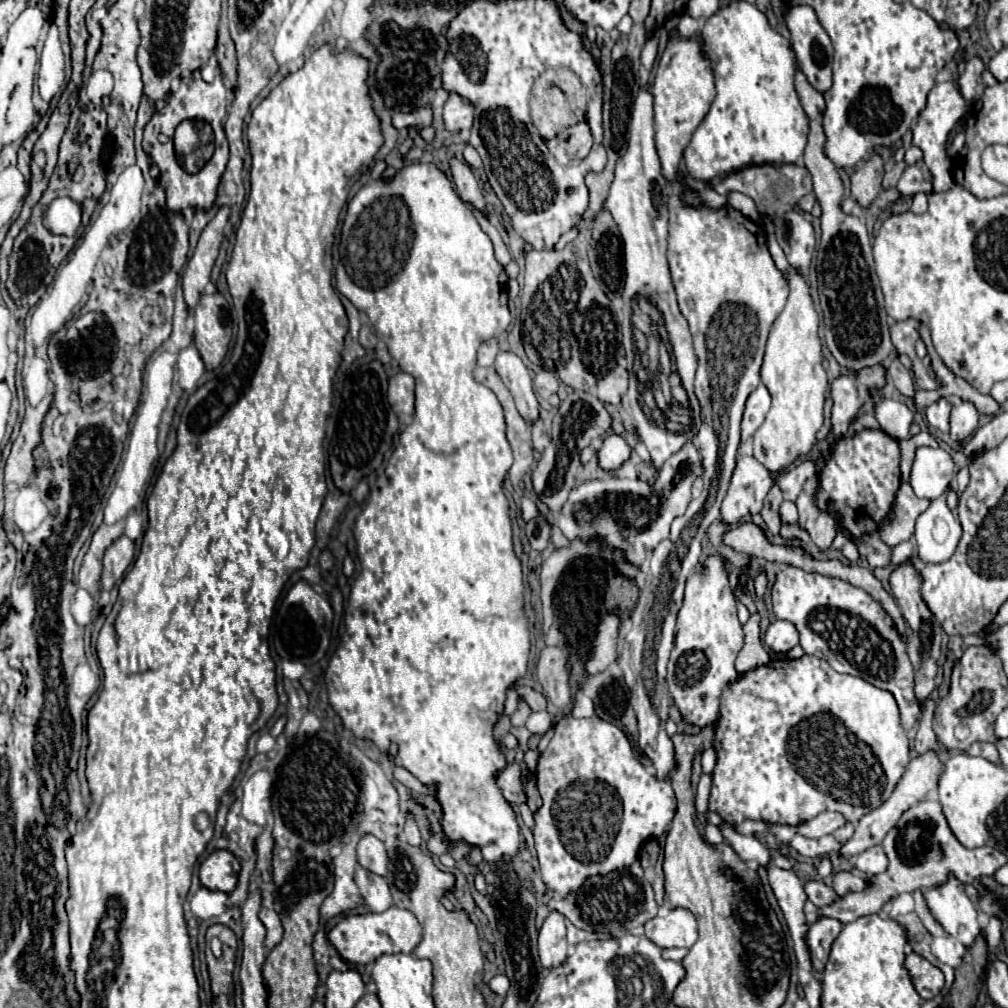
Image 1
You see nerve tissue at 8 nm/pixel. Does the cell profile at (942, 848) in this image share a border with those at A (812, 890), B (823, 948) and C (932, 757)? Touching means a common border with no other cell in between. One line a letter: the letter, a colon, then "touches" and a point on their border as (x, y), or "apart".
A: touches (828, 904)
B: touches (831, 917)
C: touches (900, 817)

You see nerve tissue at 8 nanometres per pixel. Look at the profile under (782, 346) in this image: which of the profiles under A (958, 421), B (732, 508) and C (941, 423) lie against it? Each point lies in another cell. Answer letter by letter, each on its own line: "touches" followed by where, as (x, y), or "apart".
A: apart
B: touches (761, 463)
C: apart

